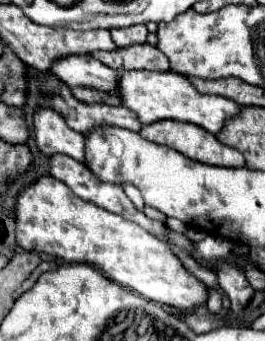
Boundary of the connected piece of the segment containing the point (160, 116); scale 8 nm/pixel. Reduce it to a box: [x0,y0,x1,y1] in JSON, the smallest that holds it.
[117,70,241,134]

